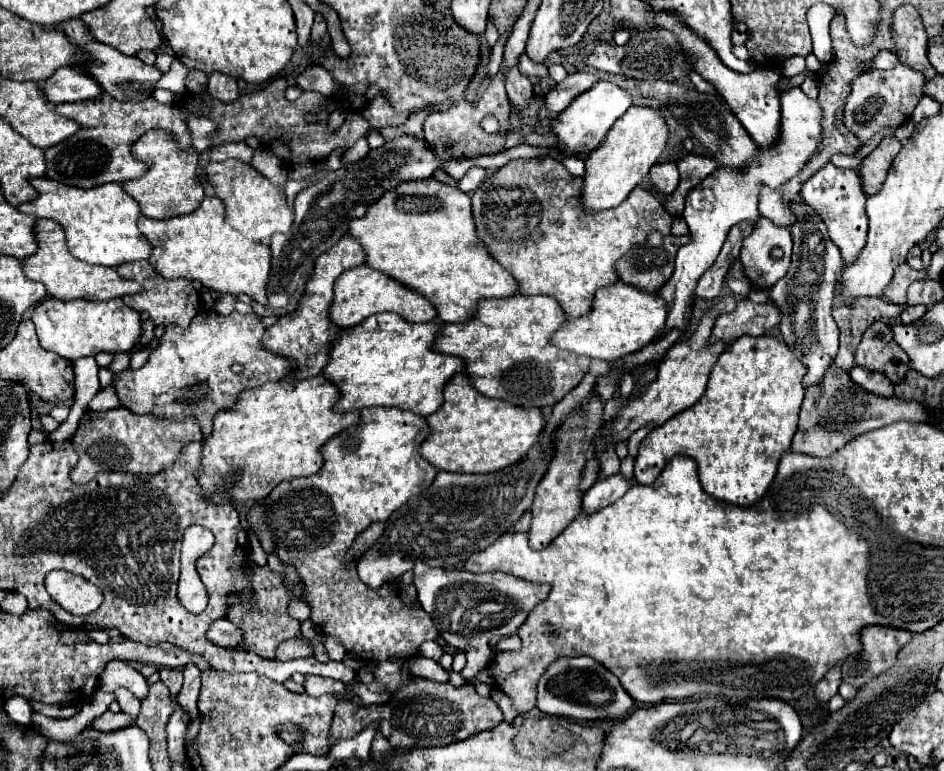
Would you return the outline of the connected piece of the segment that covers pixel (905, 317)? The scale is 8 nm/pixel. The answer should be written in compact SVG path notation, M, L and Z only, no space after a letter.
M918 304L918 306L906 306L904 310L902 310L902 314L900 314L900 318L902 318L902 324L914 324L916 320L920 320L924 314L926 314L926 310L928 310L928 306L922 306L922 304Z

